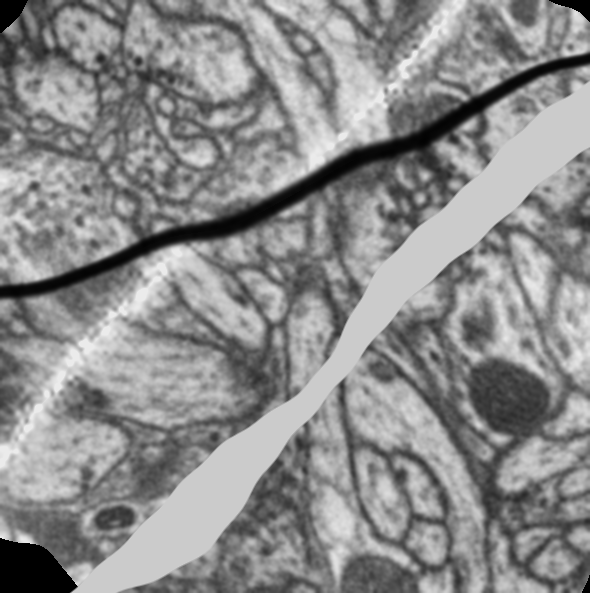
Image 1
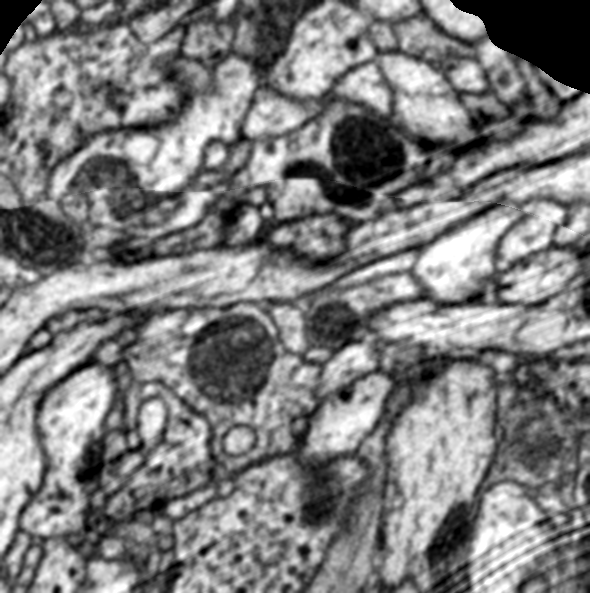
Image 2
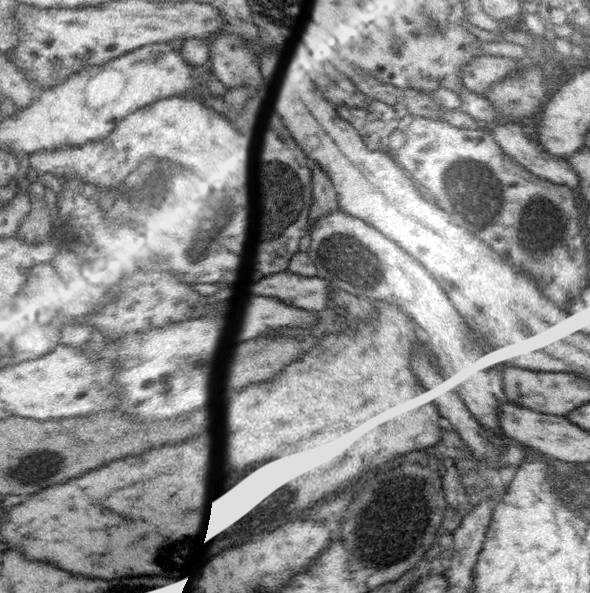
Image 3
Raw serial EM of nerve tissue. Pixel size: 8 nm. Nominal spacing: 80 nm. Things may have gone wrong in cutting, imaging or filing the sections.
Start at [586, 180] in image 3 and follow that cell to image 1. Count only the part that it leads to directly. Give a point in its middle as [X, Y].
[576, 418]

